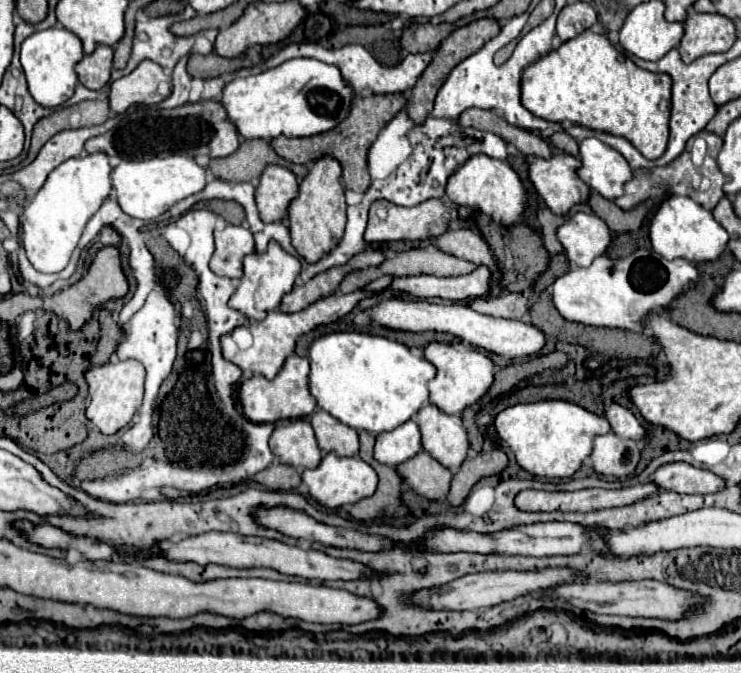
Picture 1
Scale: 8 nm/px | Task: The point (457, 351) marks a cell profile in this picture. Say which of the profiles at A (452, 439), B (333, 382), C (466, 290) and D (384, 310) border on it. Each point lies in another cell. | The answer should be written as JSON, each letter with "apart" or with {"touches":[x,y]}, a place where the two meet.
{"A":{"touches":[443,410]},"B":{"touches":[434,375]},"C":"apart","D":{"touches":[474,346]}}

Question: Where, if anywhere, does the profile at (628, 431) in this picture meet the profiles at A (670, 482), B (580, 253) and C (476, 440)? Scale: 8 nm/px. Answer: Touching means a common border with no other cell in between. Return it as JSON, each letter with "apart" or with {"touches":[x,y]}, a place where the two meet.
{"A":"apart","B":"apart","C":"apart"}

